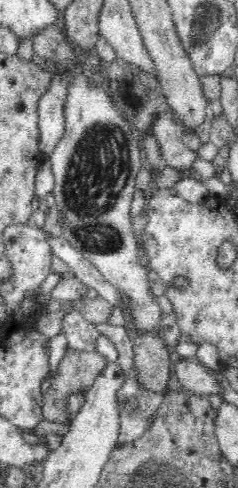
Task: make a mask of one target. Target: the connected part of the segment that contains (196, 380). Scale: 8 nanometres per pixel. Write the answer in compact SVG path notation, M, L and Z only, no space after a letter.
M179 360L173 369L173 375L177 375L179 383L185 387L186 392L197 393L205 397L222 394L219 381L209 374L205 366L198 361Z

